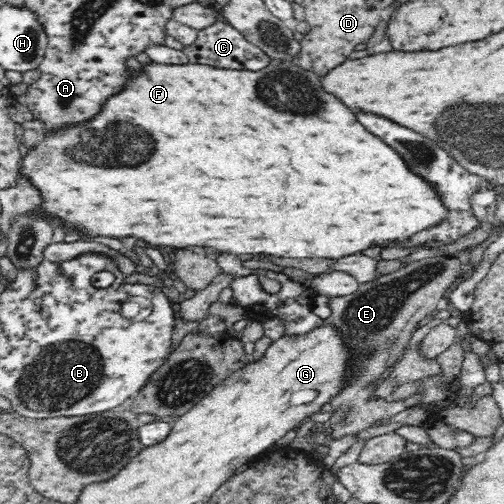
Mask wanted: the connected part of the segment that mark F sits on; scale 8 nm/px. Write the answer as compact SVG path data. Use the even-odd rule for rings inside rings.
M290 60L274 62L263 70L225 70L213 68L206 64L156 64L144 65L144 72L133 73L134 82L126 86L126 90L106 102L106 110L102 110L89 124L76 125L73 129L62 130L44 137L44 140L27 152L21 159L19 174L26 176L39 190L44 204L39 206L42 213L56 216L64 222L72 222L70 226L82 230L84 234L98 234L98 236L114 236L114 238L140 238L152 246L174 246L176 249L186 246L208 246L218 248L222 253L233 255L242 254L272 254L280 258L342 258L372 246L390 246L394 242L404 242L408 236L414 236L422 230L428 230L449 217L449 207L438 198L434 186L424 180L422 176L414 174L404 158L390 148L386 142L370 134L344 106L344 102L334 94L328 94L322 88L322 79L315 72L303 70ZM260 86L270 86L262 90Z

